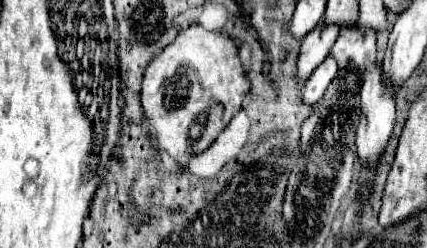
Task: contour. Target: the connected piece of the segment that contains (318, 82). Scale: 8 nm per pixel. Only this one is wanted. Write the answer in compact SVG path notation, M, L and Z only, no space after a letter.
M328 54L328 58L312 72L312 76L306 80L306 86L304 86L304 92L302 92L302 98L304 102L312 104L312 102L318 102L322 96L324 96L324 90L330 86L330 82L336 78L336 72L338 72L338 64L336 60L332 58L332 54Z

